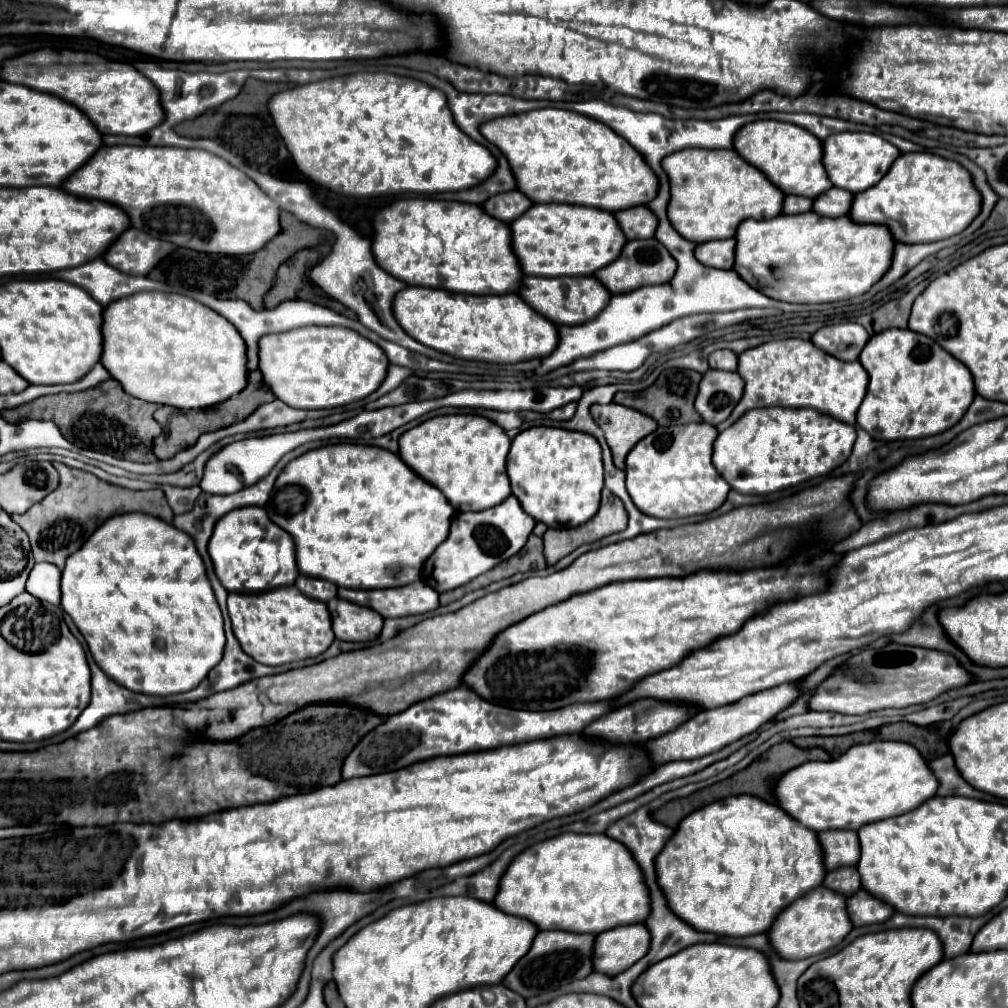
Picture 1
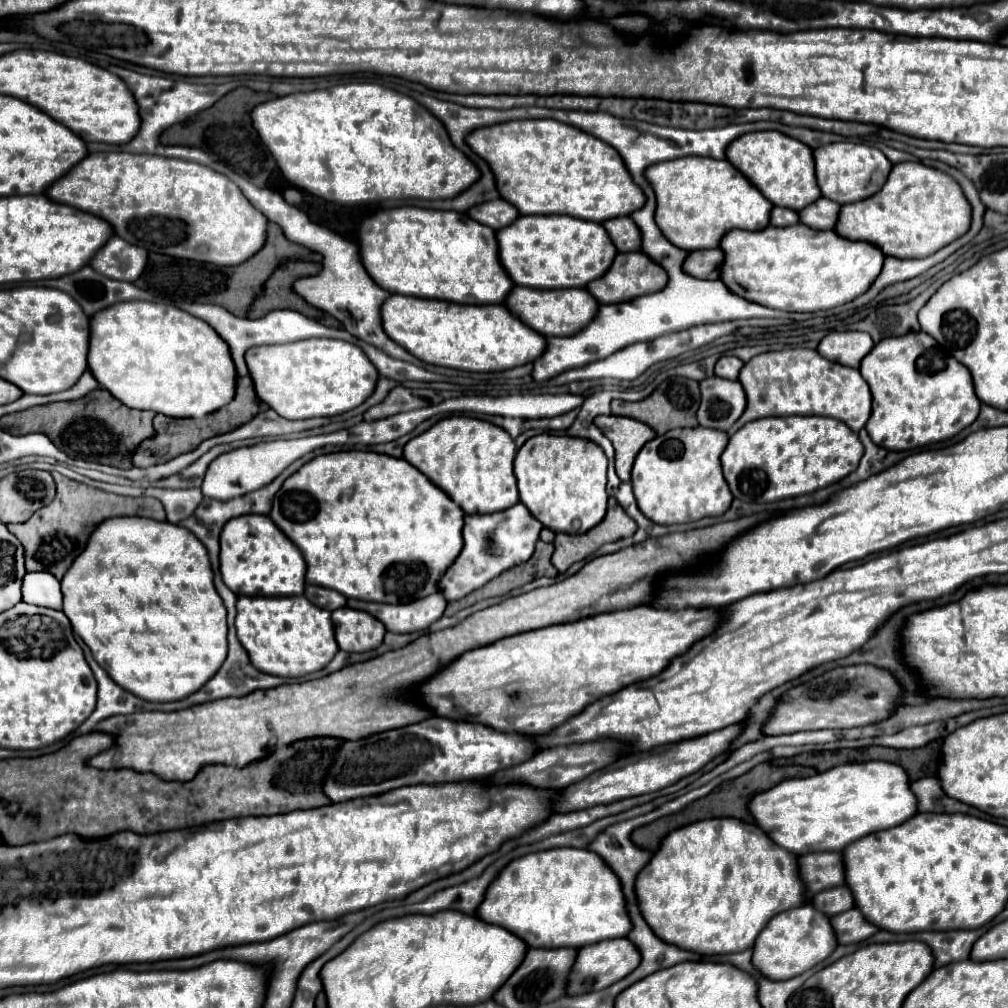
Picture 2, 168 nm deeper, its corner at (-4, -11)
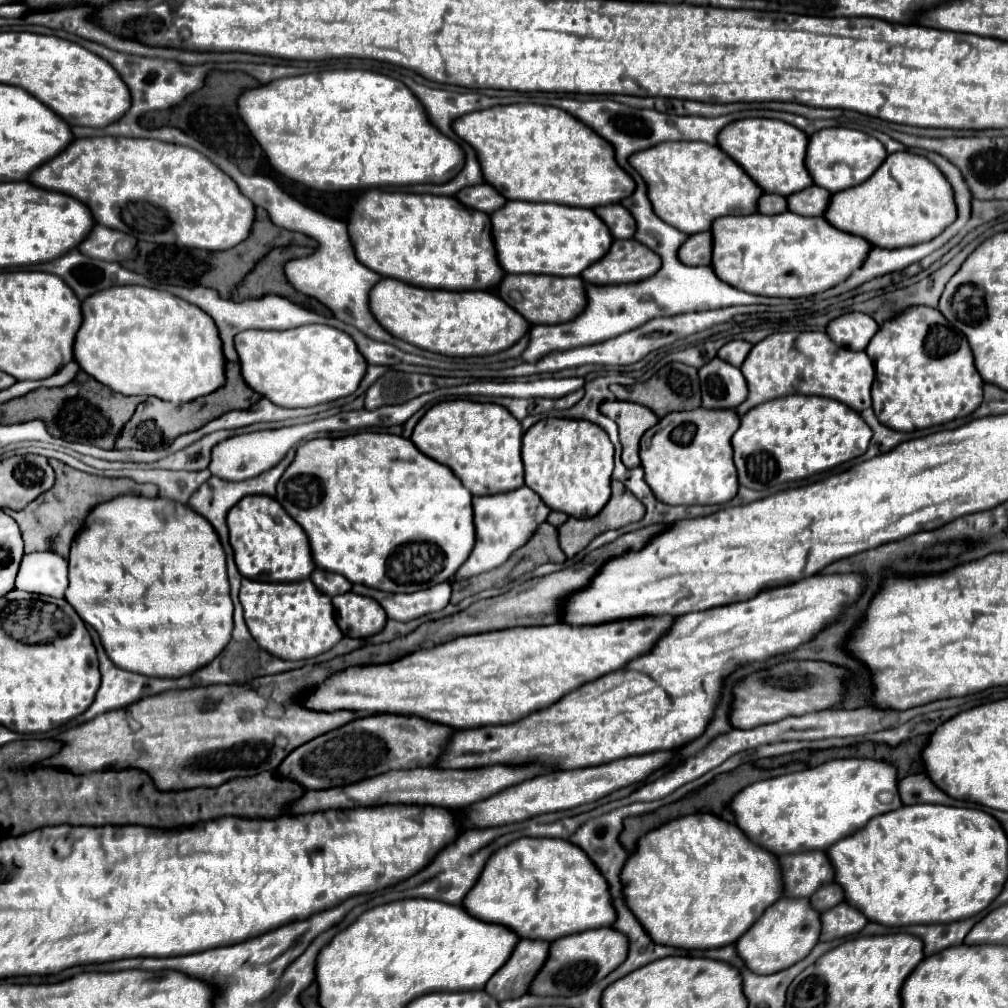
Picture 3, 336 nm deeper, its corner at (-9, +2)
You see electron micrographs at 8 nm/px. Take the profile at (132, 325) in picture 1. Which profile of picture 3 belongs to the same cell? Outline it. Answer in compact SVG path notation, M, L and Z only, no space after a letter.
M140 285L92 293L82 301L82 325L74 339L74 361L82 371L122 395L154 395L186 403L216 391L224 381L218 329L196 305Z

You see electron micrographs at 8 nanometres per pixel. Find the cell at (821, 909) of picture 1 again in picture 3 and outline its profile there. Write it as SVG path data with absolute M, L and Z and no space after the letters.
M778 899L774 905L770 905L762 917L746 931L736 943L738 957L746 963L748 969L754 969L754 973L776 973L782 969L788 969L790 965L804 959L812 947L818 943L820 937L820 913L812 909L808 899Z

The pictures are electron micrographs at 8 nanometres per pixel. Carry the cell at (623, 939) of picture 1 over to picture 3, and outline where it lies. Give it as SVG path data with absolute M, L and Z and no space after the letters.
M600 927L590 929L582 933L574 933L570 937L560 937L558 941L550 943L550 953L546 959L546 965L538 971L534 981L530 983L528 993L540 995L540 997L570 997L590 987L590 983L596 983L604 979L610 971L614 971L628 953L628 941L622 937L622 933L614 931L612 927Z

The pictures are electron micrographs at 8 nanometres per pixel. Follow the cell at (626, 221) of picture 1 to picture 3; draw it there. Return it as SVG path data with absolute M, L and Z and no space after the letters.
M604 205L604 207L594 207L598 217L606 223L614 239L626 239L634 237L636 223L632 215L622 207L622 205Z

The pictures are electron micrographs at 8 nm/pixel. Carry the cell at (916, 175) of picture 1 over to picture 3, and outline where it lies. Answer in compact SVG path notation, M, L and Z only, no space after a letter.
M904 151L888 155L870 181L834 193L824 219L840 231L866 239L874 247L900 249L938 237L956 219L956 203L952 187L940 169L926 157Z

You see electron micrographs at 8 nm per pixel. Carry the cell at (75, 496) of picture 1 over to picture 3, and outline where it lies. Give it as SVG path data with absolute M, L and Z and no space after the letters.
M50 459L52 469L56 471L56 483L50 491L42 493L42 497L36 497L34 503L26 505L26 509L20 511L6 511L20 527L22 539L24 539L24 553L32 551L54 551L62 557L68 557L70 545L76 537L76 533L82 529L82 523L90 509L94 505L110 501L118 495L144 495L144 497L156 497L158 487L154 483L136 483L126 477L118 479L108 479L108 477L98 477L98 475L88 475L82 471L76 471L56 459Z

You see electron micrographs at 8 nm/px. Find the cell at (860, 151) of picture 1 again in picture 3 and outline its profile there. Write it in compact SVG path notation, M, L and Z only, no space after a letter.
M832 127L832 129L820 129L808 139L806 149L806 169L814 181L814 185L828 189L830 193L838 193L844 189L850 189L854 185L860 185L872 173L884 163L886 159L884 145L856 129L844 129L844 127Z

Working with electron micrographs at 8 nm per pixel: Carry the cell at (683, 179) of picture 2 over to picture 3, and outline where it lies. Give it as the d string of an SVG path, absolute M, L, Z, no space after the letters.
M662 143L656 147L650 147L642 153L634 153L630 157L630 165L642 175L648 187L648 199L652 203L654 213L666 221L668 225L676 227L678 231L684 231L688 235L708 231L712 221L722 215L752 215L756 213L758 197L762 195L762 189L742 171L740 165L736 165L720 147L706 145L706 143Z

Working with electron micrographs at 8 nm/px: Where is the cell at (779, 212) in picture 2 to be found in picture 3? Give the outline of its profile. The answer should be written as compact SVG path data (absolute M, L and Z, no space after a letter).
M760 195L760 201L758 201L758 213L764 213L764 215L776 215L776 213L784 213L788 207L786 207L786 199L782 195Z

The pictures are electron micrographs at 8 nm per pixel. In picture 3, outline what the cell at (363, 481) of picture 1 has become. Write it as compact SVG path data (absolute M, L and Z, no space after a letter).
M362 431L362 433L348 435L348 437L338 437L338 439L306 441L302 447L298 447L294 461L284 471L284 475L280 477L276 499L286 509L286 513L306 531L310 547L312 547L312 557L314 557L314 563L316 563L318 569L326 569L326 571L332 571L332 573L342 573L352 583L382 589L386 593L414 593L414 591L434 587L442 581L448 581L458 571L458 567L466 561L466 557L470 555L470 551L474 549L474 543L476 543L470 491L458 481L458 477L446 465L426 457L424 453L420 453L416 449L416 445L410 439L404 439L400 435Z

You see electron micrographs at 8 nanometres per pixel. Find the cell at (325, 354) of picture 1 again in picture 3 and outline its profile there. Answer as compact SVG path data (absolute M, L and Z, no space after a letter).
M304 325L288 331L242 331L234 337L234 347L240 357L244 381L278 407L314 407L352 395L366 373L366 361L356 349L354 339L328 325Z

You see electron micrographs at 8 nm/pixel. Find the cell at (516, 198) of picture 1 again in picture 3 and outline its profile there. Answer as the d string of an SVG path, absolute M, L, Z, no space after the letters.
M482 183L482 185L474 185L474 187L464 187L456 193L458 201L462 201L462 205L470 205L470 209L482 209L484 213L492 213L500 207L504 207L506 199L490 185Z

